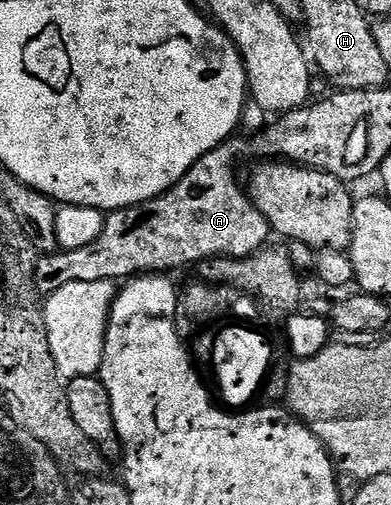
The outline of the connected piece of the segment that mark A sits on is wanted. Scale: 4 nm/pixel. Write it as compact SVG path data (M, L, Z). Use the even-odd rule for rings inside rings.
M232 138L218 144L209 154L205 154L198 162L191 167L185 175L175 183L171 189L165 194L161 194L157 198L153 198L149 202L141 202L137 206L129 206L128 208L118 208L115 212L110 213L104 219L103 230L101 234L89 242L89 246L81 246L81 250L56 250L50 254L43 254L35 261L35 284L38 286L40 293L44 297L52 296L57 290L61 290L61 286L69 286L69 282L105 282L106 280L114 280L116 282L126 281L128 278L136 276L145 276L148 274L175 274L178 268L187 268L197 266L202 260L214 260L216 258L246 258L259 251L268 243L269 238L272 239L271 224L265 218L265 214L261 210L257 210L257 206L251 201L248 189L239 185L239 176L235 173L235 159L242 154L247 148L247 144L238 138Z

